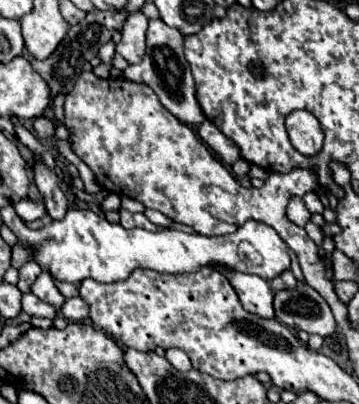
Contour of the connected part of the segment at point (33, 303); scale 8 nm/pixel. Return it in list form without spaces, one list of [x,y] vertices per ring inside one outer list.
[[[32,292],[30,294],[24,294],[22,308],[30,316],[44,316],[44,318],[52,318],[52,320],[56,316],[56,308],[54,306],[48,306],[48,302],[40,302],[40,298],[36,298]]]

